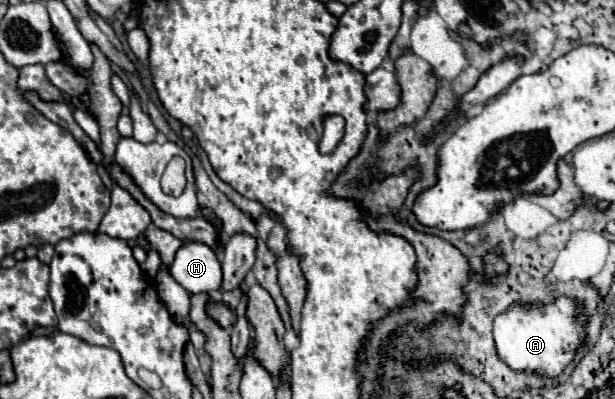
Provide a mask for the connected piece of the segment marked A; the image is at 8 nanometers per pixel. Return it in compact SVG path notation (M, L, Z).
M560 296L552 300L550 304L532 304L532 306L510 304L506 312L494 318L494 324L492 324L496 354L510 370L518 370L526 374L540 374L544 378L558 378L566 370L566 366L574 362L576 350L582 344L582 336L584 336L584 326L580 322L582 318L584 318L582 302L576 302L570 296Z

